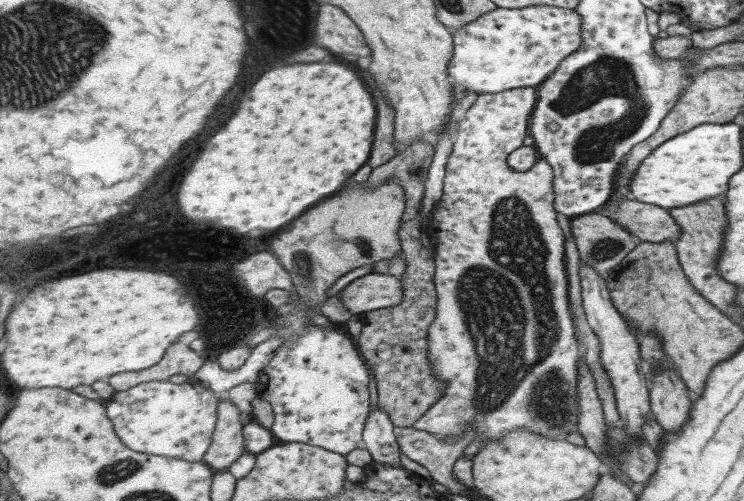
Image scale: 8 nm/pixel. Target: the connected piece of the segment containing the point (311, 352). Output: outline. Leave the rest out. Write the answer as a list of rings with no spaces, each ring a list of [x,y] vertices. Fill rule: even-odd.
[[[318,326],[305,336],[295,338],[295,342],[289,340],[287,344],[282,344],[256,382],[259,397],[271,404],[275,414],[271,430],[278,441],[312,444],[343,456],[363,445],[366,423],[371,411],[372,393],[369,391],[369,372],[365,366],[366,362],[359,356],[357,347],[357,341],[351,336],[347,338],[337,328],[327,330]]]

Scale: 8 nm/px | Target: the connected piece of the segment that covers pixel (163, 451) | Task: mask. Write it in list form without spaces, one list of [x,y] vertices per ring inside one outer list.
[[[195,380],[174,384],[170,381],[151,381],[138,384],[126,390],[116,391],[106,405],[108,416],[114,422],[116,433],[122,437],[122,441],[137,452],[152,455],[168,456],[191,462],[204,461],[211,443],[214,442],[214,434],[218,427],[220,401],[218,393],[206,385]]]

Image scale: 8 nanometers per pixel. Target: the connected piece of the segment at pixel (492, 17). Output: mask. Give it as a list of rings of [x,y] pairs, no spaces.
[[[559,6],[499,8],[466,27],[453,31],[454,56],[450,76],[455,84],[478,94],[538,87],[559,64],[582,46],[582,16],[577,9]]]

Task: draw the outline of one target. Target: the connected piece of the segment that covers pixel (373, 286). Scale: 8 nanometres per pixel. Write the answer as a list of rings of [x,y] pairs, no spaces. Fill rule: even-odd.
[[[369,273],[354,280],[341,294],[343,306],[351,314],[363,313],[401,305],[406,298],[402,276]]]

